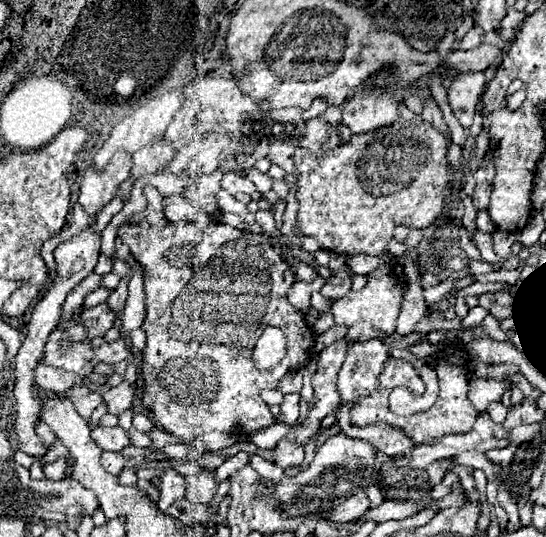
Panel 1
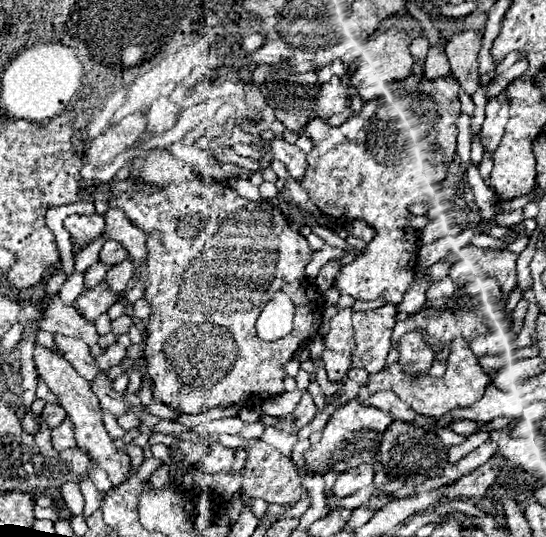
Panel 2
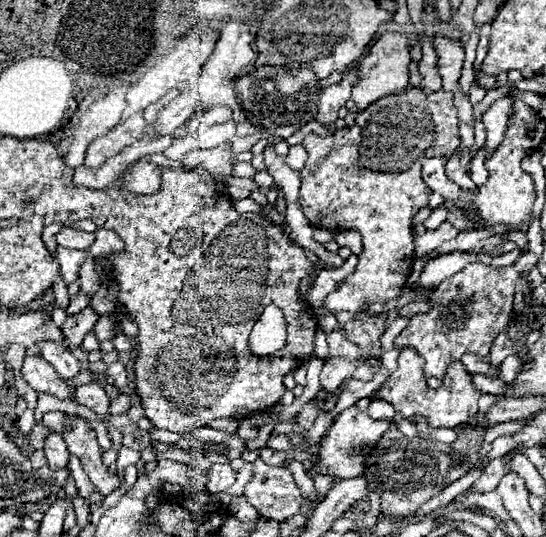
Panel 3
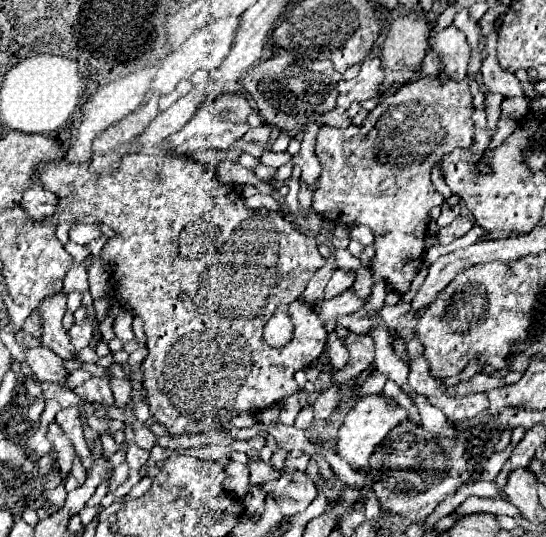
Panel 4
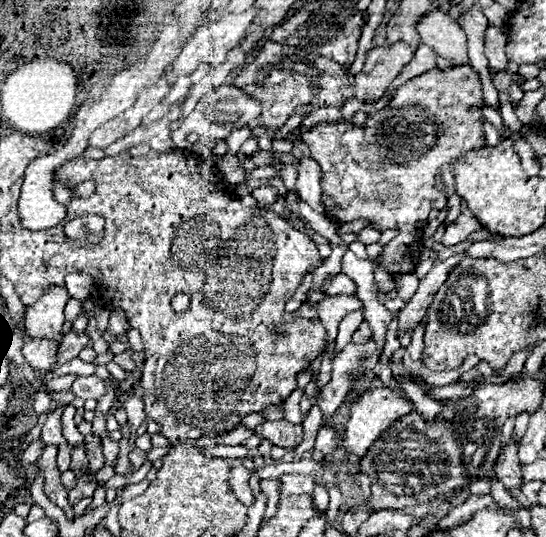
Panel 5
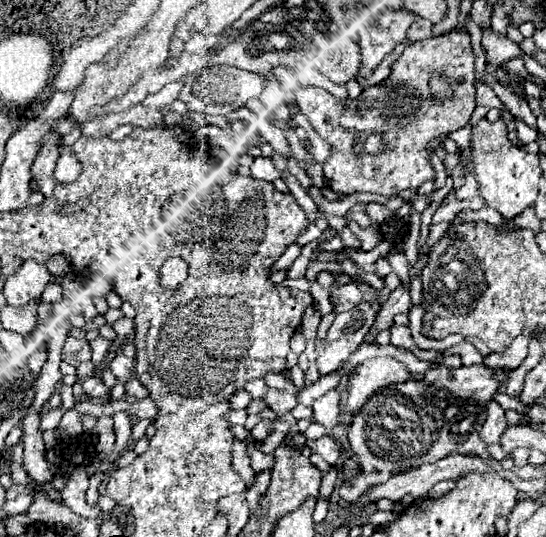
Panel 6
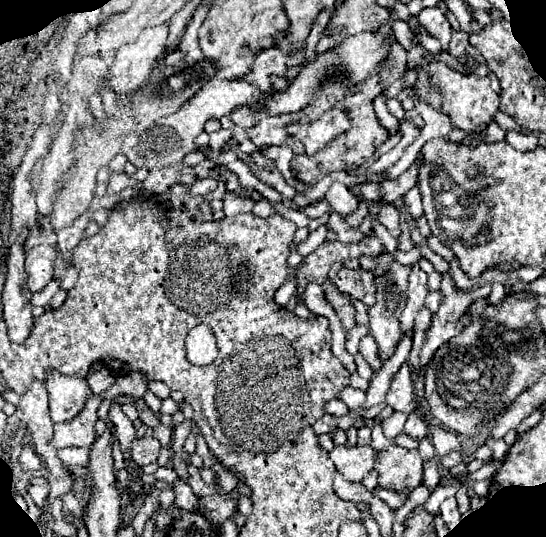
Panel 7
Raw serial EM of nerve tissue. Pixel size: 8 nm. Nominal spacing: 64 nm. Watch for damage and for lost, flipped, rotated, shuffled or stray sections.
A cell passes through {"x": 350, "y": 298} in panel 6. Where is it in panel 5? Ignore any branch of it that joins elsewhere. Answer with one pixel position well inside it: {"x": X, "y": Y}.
{"x": 364, "y": 334}

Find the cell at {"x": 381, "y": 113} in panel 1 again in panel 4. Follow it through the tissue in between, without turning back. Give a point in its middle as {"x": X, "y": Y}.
{"x": 407, "y": 43}

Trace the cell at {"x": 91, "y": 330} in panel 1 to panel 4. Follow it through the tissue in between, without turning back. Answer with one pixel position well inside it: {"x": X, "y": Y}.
{"x": 81, "y": 334}

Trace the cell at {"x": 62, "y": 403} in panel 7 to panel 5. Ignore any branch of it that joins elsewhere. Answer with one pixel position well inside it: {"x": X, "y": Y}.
{"x": 44, "y": 320}

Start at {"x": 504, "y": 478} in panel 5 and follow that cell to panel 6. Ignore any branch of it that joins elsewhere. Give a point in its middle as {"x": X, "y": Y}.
{"x": 493, "y": 428}

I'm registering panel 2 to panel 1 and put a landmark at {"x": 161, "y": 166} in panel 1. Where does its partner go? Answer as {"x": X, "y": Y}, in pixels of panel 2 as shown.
{"x": 169, "y": 137}

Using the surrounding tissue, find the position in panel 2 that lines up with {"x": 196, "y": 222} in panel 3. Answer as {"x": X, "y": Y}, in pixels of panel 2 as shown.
{"x": 204, "y": 206}

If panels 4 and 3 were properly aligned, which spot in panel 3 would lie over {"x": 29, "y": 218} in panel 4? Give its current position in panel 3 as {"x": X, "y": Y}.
{"x": 17, "y": 220}

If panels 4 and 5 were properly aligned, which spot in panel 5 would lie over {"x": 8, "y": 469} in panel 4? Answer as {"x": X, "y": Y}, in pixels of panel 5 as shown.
{"x": 7, "y": 469}

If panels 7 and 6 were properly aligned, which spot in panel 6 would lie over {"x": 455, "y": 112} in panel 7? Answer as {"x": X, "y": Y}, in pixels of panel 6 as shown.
{"x": 496, "y": 182}

